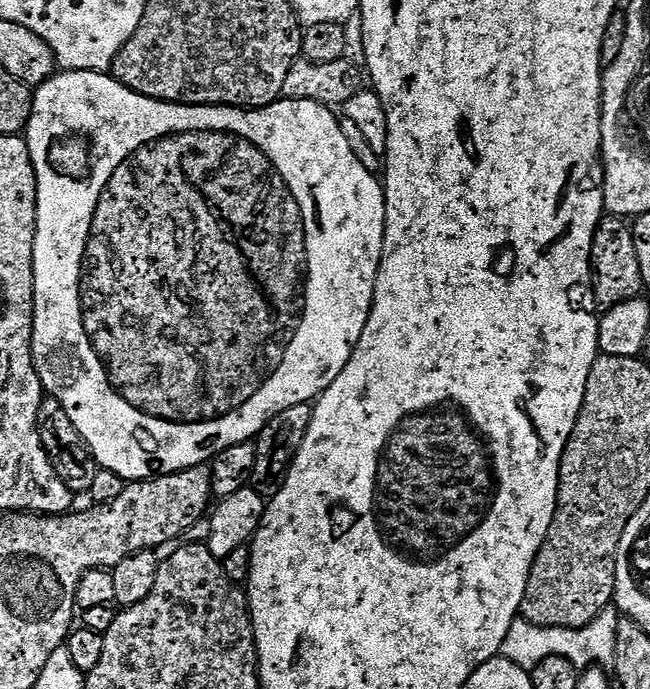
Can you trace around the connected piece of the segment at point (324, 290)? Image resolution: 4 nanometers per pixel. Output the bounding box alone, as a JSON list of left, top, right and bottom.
[26,70,386,482]

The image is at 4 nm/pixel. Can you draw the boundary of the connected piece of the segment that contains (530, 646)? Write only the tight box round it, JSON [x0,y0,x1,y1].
[502,607,621,670]

